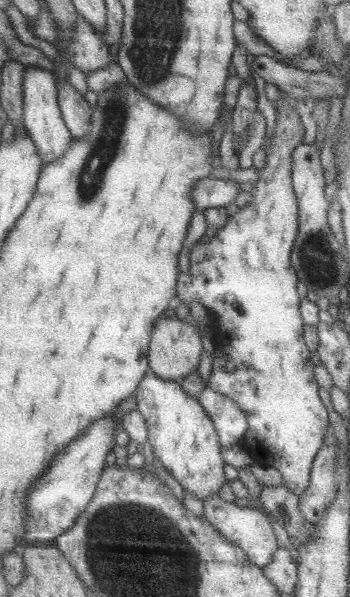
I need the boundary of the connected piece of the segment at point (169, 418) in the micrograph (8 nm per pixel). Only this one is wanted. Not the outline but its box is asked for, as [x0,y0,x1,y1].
[136,371,231,500]

